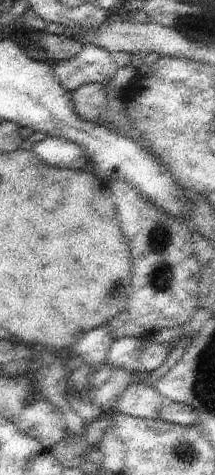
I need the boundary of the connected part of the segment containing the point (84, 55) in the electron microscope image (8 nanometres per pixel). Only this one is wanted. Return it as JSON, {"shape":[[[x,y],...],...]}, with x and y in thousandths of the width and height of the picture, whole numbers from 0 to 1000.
{"shape":[[[428,93],[395,95],[353,122],[274,128],[247,141],[260,168],[326,194],[409,175],[530,173],[549,143],[526,112]]]}

